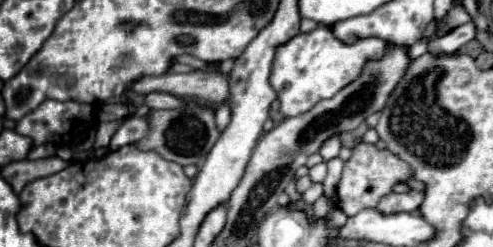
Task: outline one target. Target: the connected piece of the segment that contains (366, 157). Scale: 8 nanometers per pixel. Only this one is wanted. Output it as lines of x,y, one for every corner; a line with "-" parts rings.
361,143
357,147
353,147
353,155
351,159
345,163
343,167
343,175
341,181
337,185
337,195
339,195
339,207
351,217
357,215
359,211
367,209
367,207
377,207
379,199
385,197
387,193
391,193
395,183
401,183
405,179
411,177
411,169
405,161
401,161
397,155
389,153
387,149
377,149
375,145
367,145

